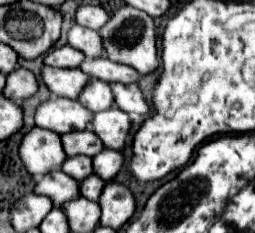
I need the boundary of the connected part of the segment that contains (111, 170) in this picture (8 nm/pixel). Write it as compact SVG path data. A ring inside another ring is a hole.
M104 148L100 154L92 158L92 162L94 162L94 174L98 174L104 182L112 182L124 164L124 156L116 150Z

